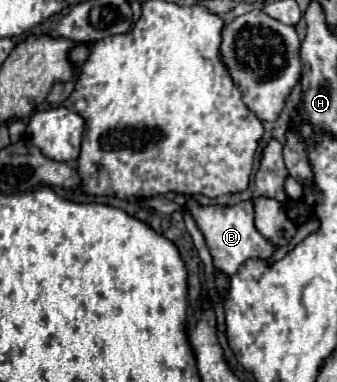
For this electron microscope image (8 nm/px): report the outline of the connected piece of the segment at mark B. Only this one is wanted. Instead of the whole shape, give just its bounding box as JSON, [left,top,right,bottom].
[144,198,278,274]

